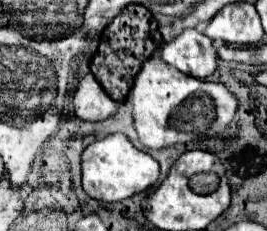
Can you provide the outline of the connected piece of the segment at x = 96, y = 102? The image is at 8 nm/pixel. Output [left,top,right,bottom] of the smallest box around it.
[73,73,117,121]

